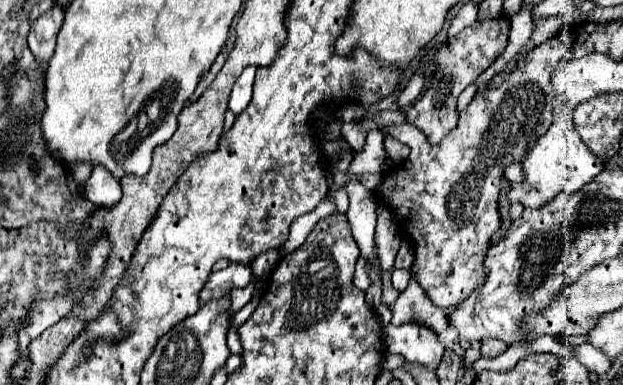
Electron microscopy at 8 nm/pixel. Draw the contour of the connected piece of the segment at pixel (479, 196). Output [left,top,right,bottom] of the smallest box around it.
[378,33,576,309]

